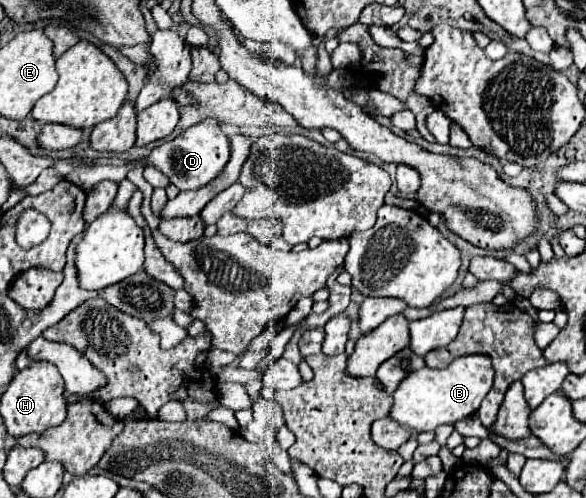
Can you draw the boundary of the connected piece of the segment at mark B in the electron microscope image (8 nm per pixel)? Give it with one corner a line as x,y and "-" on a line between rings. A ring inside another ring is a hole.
480,354
462,356
442,370
424,366
422,370
416,370
406,376
406,380
402,380
402,384
394,390
394,402
388,416
396,424
416,432
436,430
442,424
456,424
458,420
472,416
480,408
480,402
492,390
492,380
492,362
488,356

